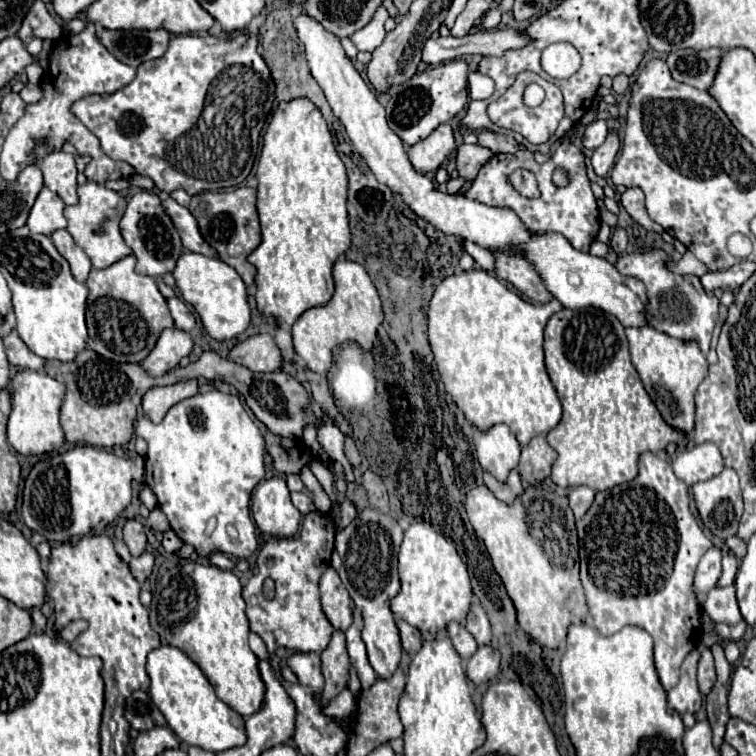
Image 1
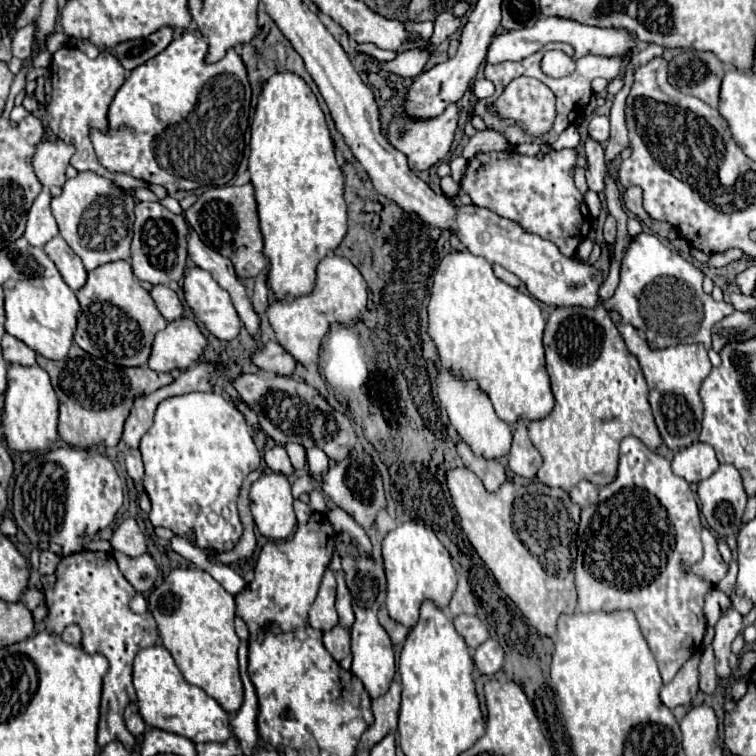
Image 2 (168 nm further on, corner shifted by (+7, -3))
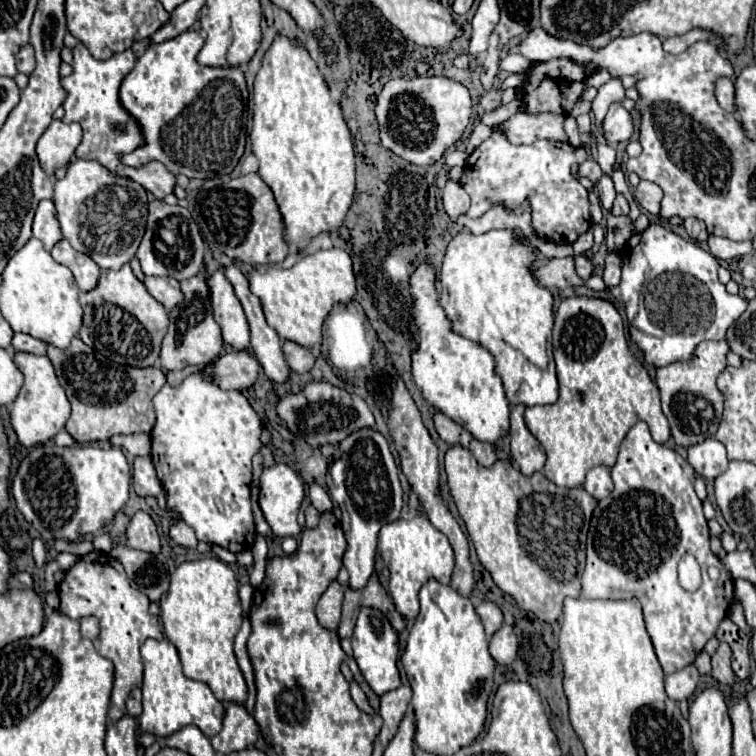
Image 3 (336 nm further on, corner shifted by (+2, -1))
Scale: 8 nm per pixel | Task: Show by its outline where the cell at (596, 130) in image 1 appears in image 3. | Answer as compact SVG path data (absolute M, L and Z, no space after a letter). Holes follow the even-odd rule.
M612 104L606 118L604 118L604 138L608 140L608 144L616 146L622 140L628 140L634 132L632 120L630 120L630 112L626 108L622 108L620 104Z

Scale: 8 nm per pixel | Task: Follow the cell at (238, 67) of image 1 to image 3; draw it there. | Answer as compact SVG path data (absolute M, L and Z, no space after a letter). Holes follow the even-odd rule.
M186 30L180 36L152 44L146 52L138 58L132 72L124 78L120 86L120 102L124 110L136 118L142 128L144 144L138 146L134 152L124 154L122 162L132 168L146 166L148 162L156 160L162 162L174 176L188 176L188 178L214 178L230 174L240 156L244 154L246 142L246 104L248 104L248 90L246 80L240 68L206 68L196 62L200 48L204 46L204 38L196 30Z

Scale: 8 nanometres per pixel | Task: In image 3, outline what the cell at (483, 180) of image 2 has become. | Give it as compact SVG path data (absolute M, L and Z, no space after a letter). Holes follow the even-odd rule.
M494 132L488 140L484 140L466 160L460 186L468 192L470 196L470 208L466 212L468 218L480 218L494 202L502 202L508 208L518 206L526 198L532 202L532 228L536 236L554 242L554 244L574 244L578 236L582 236L590 228L590 202L588 202L588 190L572 176L570 168L572 164L584 162L586 160L586 150L584 148L574 148L570 144L562 142L550 142L550 140L540 140L527 146L512 146L504 134Z

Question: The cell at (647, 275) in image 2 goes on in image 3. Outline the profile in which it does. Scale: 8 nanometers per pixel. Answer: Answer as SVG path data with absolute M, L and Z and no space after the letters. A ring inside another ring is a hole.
M650 224L626 242L622 282L610 292L620 304L626 304L630 336L652 366L688 360L696 344L704 340L724 340L728 326L746 310L748 302L728 294L718 282L718 268L720 264L710 252L658 224Z

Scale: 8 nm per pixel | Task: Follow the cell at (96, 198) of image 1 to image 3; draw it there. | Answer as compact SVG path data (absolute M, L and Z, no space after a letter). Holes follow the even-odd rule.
M74 158L62 180L54 184L54 206L58 212L60 228L70 246L82 254L88 254L100 268L118 270L130 262L144 236L148 200L146 190L106 170L94 160Z

